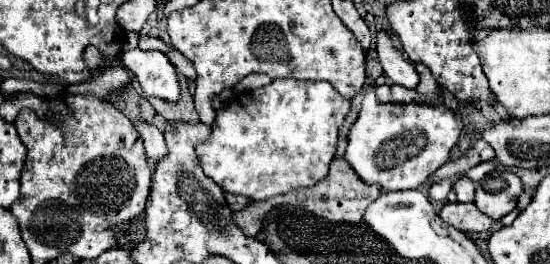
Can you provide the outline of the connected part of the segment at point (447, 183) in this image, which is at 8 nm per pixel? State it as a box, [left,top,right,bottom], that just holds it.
[431,175,463,201]

